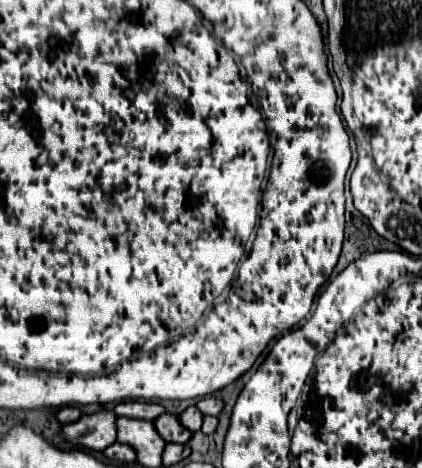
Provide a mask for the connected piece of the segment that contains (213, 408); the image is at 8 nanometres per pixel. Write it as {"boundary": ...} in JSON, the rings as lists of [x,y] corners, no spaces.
{"boundary":[[[205,397],[205,399],[201,399],[199,403],[197,403],[197,407],[205,413],[205,415],[219,415],[221,413],[221,409],[223,409],[223,401],[221,399],[217,399],[217,397]]]}

